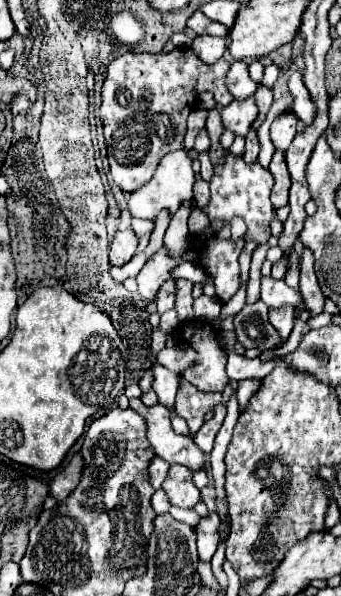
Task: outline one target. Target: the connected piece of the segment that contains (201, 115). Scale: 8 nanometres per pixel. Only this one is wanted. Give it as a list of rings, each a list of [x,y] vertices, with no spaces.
[[[195,108],[189,114],[189,120],[187,120],[187,136],[185,136],[185,146],[187,148],[193,144],[195,136],[199,134],[199,130],[205,128],[205,120],[207,120],[207,110],[203,110],[203,108]]]

